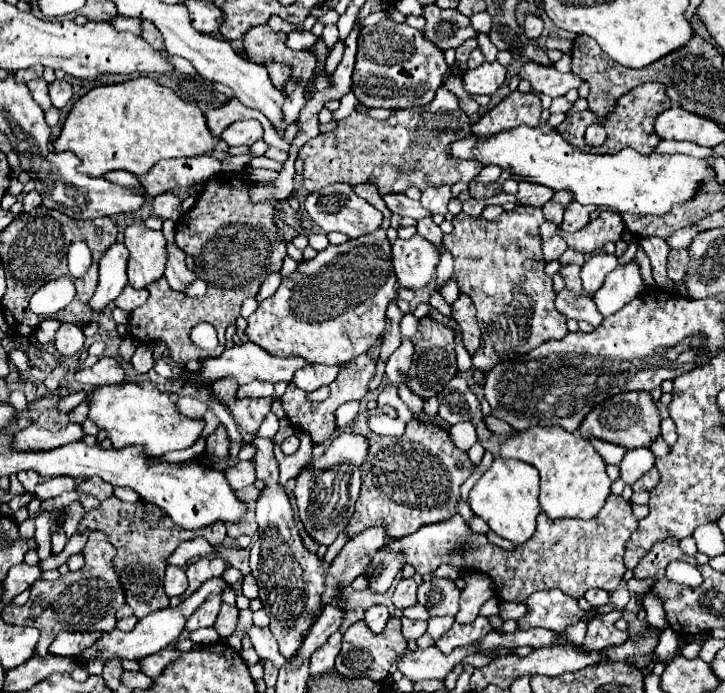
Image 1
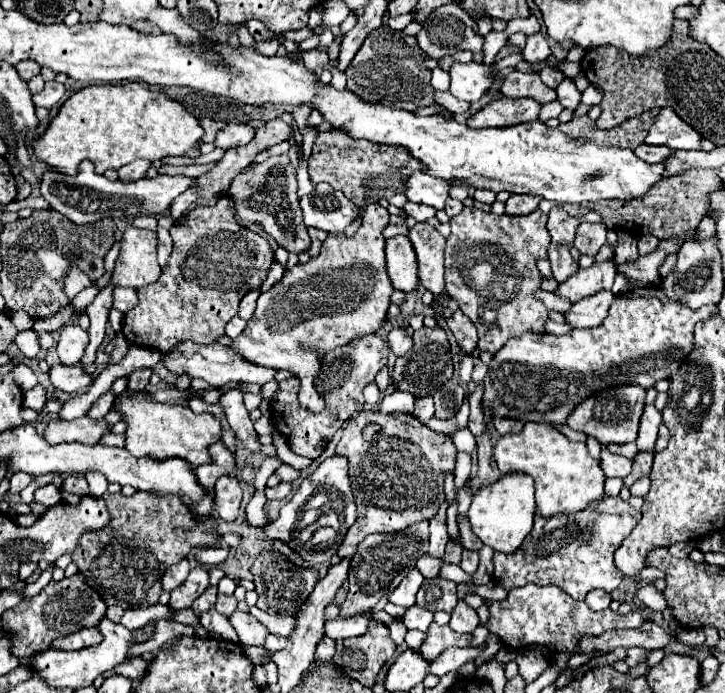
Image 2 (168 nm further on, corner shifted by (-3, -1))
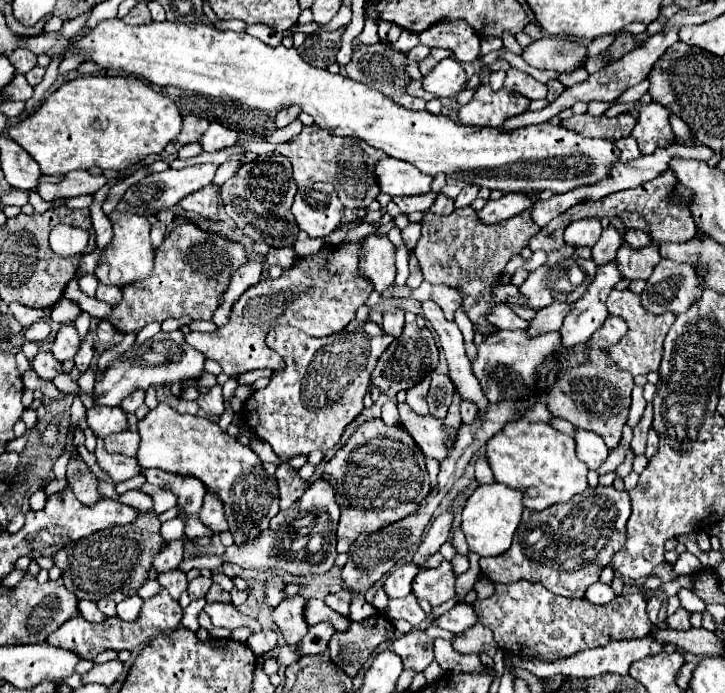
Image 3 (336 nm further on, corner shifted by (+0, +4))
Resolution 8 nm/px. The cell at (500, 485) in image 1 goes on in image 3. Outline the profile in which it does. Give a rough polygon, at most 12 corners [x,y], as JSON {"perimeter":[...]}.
{"perimeter":[[478,486],[462,510],[468,548],[506,552],[522,520],[524,492]]}

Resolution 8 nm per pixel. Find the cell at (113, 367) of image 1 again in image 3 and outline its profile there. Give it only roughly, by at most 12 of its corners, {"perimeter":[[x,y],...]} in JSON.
{"perimeter":[[38,352],[32,368],[44,380],[62,374],[52,352]]}

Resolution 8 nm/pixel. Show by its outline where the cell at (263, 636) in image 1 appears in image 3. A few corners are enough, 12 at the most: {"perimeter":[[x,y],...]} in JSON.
{"perimeter":[[212,602],[204,612],[218,628],[250,628],[258,620],[242,614],[234,604]]}

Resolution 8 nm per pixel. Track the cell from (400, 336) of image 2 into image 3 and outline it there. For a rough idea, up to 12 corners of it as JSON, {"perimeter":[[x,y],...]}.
{"perimeter":[[400,308],[384,314],[382,330],[400,338],[404,312]]}

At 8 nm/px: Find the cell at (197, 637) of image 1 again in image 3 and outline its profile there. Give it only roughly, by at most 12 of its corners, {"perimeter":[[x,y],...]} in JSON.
{"perimeter":[[140,596],[124,598],[118,616],[126,622],[136,620],[142,608]]}

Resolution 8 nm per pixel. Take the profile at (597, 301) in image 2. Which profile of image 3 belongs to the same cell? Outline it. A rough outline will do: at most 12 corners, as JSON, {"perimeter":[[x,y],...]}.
{"perimeter":[[550,304],[536,314],[528,332],[532,336],[560,330],[570,304]]}

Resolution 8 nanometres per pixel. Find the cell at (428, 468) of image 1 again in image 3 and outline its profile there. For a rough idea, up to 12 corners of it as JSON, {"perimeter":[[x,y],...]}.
{"perimeter":[[372,418],[328,460],[338,552],[410,516],[426,456]]}

